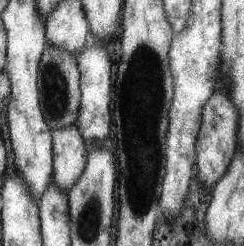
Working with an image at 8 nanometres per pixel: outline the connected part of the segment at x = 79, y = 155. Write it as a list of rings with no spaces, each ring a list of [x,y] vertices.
[[[75,124],[53,130],[52,136],[54,156],[51,181],[62,194],[68,194],[86,168],[86,142]]]

